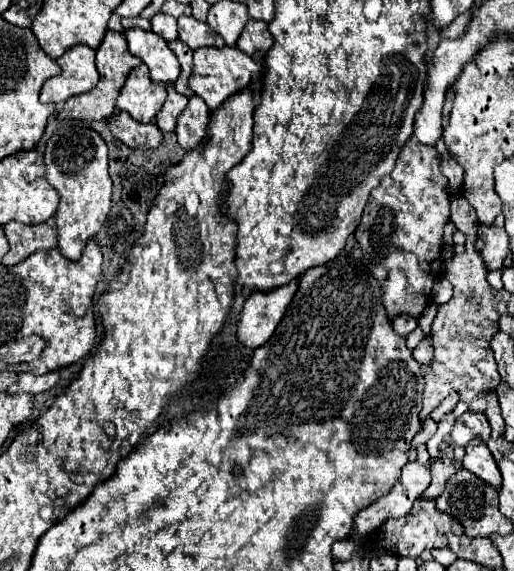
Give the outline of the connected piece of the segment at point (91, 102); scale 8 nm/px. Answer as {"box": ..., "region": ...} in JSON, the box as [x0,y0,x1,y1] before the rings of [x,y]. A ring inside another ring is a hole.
{"box":[62,31,142,121],"region":[[[106,31],[100,47],[96,49],[96,67],[100,71],[100,81],[98,85],[88,91],[88,93],[82,93],[82,95],[74,95],[70,97],[64,107],[62,107],[62,115],[66,117],[72,117],[72,119],[86,119],[86,121],[98,121],[98,119],[108,119],[112,117],[114,113],[114,107],[116,107],[116,97],[118,97],[118,91],[120,87],[124,85],[128,73],[140,63],[142,59],[138,59],[136,55],[132,55],[128,51],[128,43],[124,39],[122,33],[118,31]]]}

